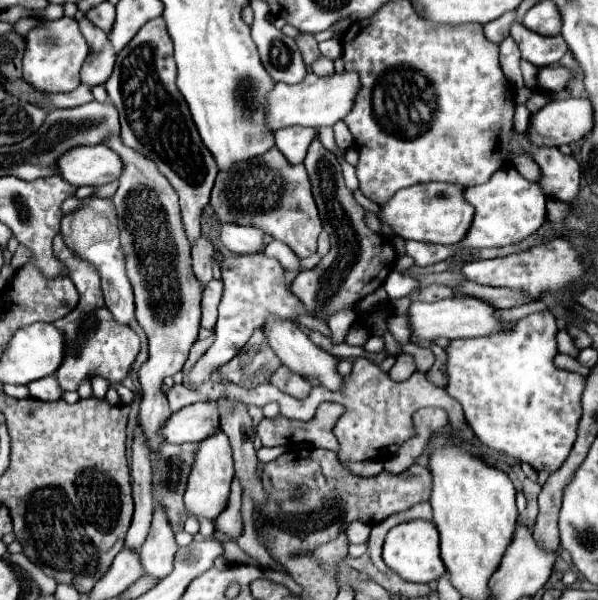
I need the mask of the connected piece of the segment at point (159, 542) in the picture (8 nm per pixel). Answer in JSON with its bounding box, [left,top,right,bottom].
[139,507,177,579]

